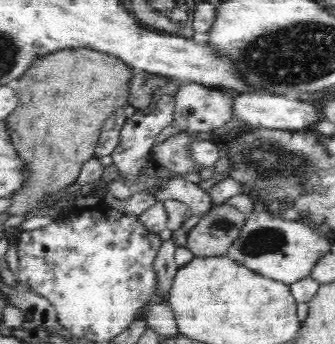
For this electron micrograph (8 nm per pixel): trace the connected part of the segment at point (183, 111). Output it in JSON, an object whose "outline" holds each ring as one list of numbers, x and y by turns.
{"outline":[[192,81,183,82,174,94,176,126,182,132,200,133,230,122,236,114,236,96,224,89,207,87]]}

